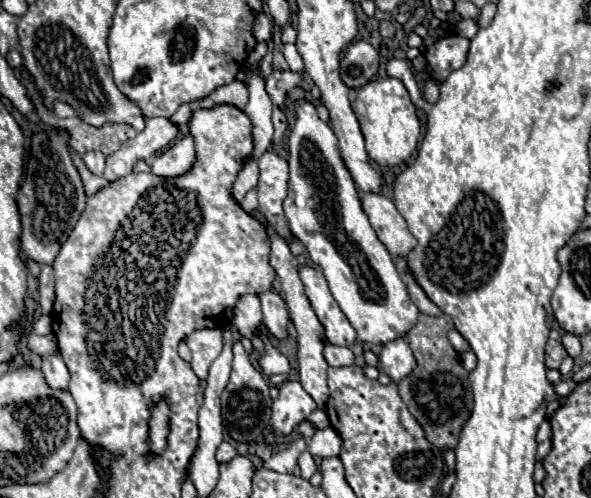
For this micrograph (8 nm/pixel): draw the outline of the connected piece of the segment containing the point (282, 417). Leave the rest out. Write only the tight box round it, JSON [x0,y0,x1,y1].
[268,380,316,436]

